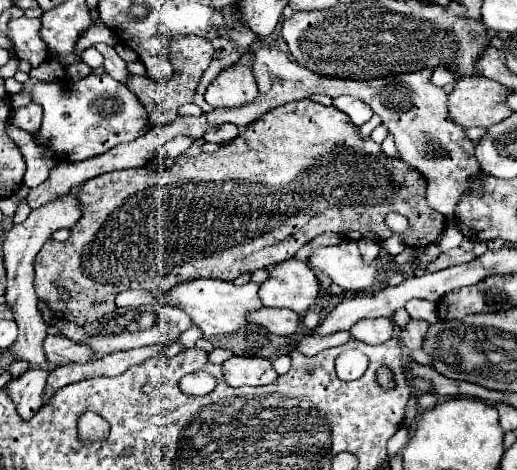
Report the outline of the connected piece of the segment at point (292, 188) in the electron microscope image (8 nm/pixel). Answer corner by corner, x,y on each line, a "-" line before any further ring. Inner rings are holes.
309,99
291,101
291,103
285,103
281,107
275,107
273,111
265,113
257,123
251,123
247,129
243,129
243,133
235,141
225,143
215,153
199,153
197,157
177,157
177,159
173,159
171,165
163,167
161,171
147,165
147,167
113,171
113,173
99,175
97,179
89,179
89,183
83,183
83,187
79,189
79,201
81,201
83,217
71,229
71,237
67,241
49,239
35,257
35,291
37,291
37,297
43,299
49,305
49,309
53,311
53,315
57,319
65,319
65,321
71,321
75,325
93,323
95,319
101,319
103,315
115,311
115,297
121,291
149,289
149,291
155,291
155,293
169,293
173,289
173,285
185,283
187,279
233,281
241,273
253,273
255,269
263,269
263,267
281,263
283,259
291,259
297,249
301,249
305,243
309,243
311,239
315,239
323,233
339,233
341,237
351,239
351,241
359,241
363,237
377,239
377,241
387,239
387,237
393,235
393,231
385,223
387,213
399,213
399,215
407,217
409,227
403,233
403,241
405,241
405,245
409,245
413,249
419,249
421,245
427,247
431,243
437,243
439,235
445,229
445,219
441,219
441,215
437,215
437,211
433,211
425,203
425,179
421,179
421,173
417,169
409,167
401,159
393,159
393,157
389,159
381,151
381,147
371,137
363,137
359,133
359,129
351,123
351,119
345,113
341,113
337,107
323,107
323,105
313,103
-
57,287
63,287
63,291
69,295
67,301
61,299
61,293
57,291

